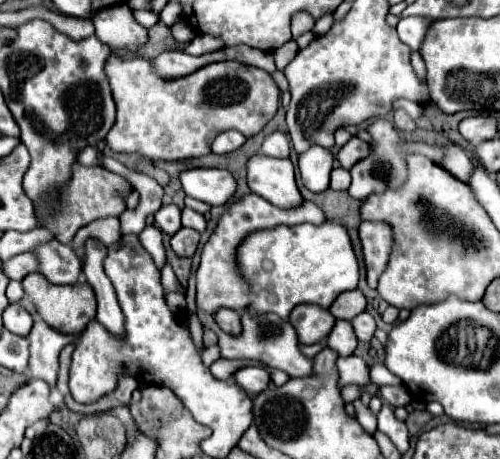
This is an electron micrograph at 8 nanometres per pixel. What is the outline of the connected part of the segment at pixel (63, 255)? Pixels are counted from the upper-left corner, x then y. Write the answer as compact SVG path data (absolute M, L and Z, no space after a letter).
M51 240L33 252L39 256L39 272L49 282L75 284L83 278L83 264L71 246L59 244L59 240Z

